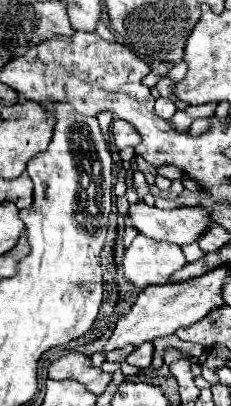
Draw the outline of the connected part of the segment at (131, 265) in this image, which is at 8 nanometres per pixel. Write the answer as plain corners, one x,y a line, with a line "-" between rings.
139,234
123,256
123,272
135,288
165,284
167,278
187,264
177,244
153,242

